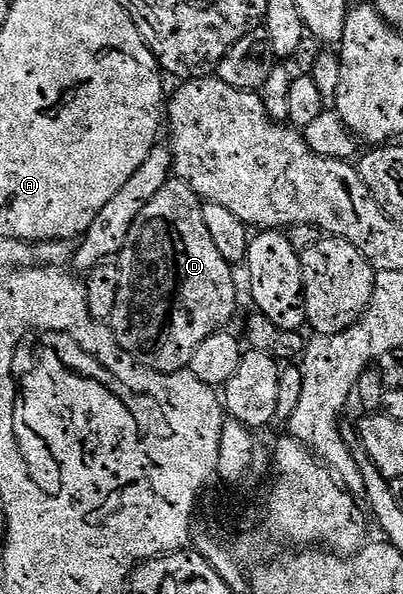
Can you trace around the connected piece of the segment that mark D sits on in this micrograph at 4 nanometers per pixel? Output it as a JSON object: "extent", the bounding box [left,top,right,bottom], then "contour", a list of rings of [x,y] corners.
{"extent":[108,177,234,371],"contour":[[[177,177],[167,178],[166,184],[138,210],[138,216],[132,221],[132,225],[126,234],[126,240],[122,242],[122,250],[116,256],[116,262],[118,262],[118,267],[116,266],[118,277],[116,305],[112,309],[108,320],[108,326],[114,334],[114,340],[118,342],[120,349],[128,352],[141,367],[147,367],[153,371],[187,370],[196,345],[200,345],[200,341],[204,341],[209,335],[215,334],[221,328],[218,326],[229,317],[230,306],[234,303],[234,279],[230,276],[231,264],[227,263],[225,257],[220,253],[220,249],[216,249],[216,245],[212,245],[212,239],[208,237],[208,231],[204,229],[200,212],[200,200],[187,183],[183,183]]]}

